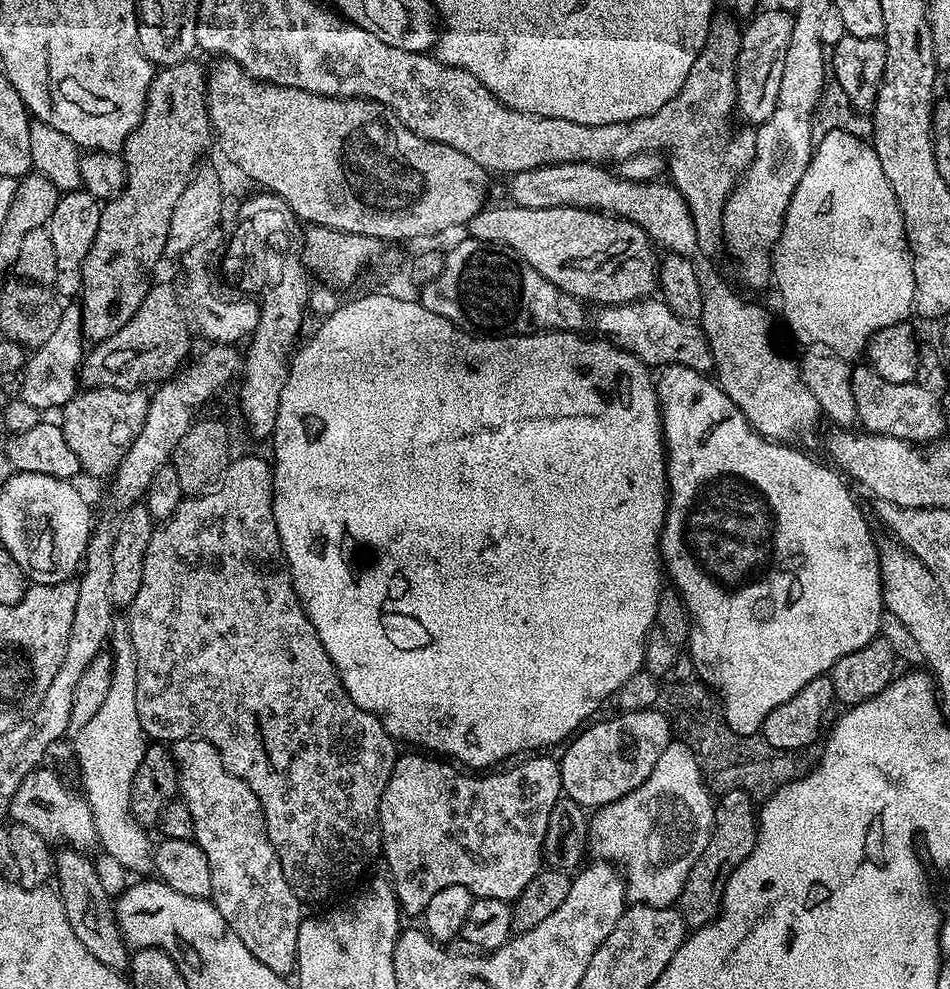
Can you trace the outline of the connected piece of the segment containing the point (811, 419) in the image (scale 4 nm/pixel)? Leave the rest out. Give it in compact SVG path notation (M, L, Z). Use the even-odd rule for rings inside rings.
M568 163L548 165L535 168L530 171L515 173L509 180L511 200L517 207L530 209L548 208L609 208L617 217L627 218L633 224L641 227L647 233L650 240L661 249L671 252L673 255L685 256L693 259L695 273L698 277L699 289L702 290L702 314L699 318L700 327L707 336L710 350L714 358L714 372L720 388L731 398L740 410L742 410L748 423L760 433L774 442L792 442L794 438L812 429L818 418L821 417L821 408L817 404L814 394L808 390L801 378L797 361L786 356L778 350L772 336L772 326L767 314L758 306L743 304L733 294L731 288L722 280L717 270L711 263L712 260L699 254L696 230L693 218L689 212L689 206L681 191L671 183L655 181L625 180L621 176L609 176L607 169L599 165L588 163Z

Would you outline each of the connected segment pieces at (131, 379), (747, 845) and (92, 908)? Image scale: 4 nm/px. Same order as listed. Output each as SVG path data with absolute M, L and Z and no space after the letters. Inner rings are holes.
M156 286L149 287L148 294L144 297L142 306L138 306L134 318L130 318L130 322L126 322L122 330L110 334L110 338L93 343L92 348L87 349L83 363L79 367L79 383L85 389L136 390L144 386L140 384L155 385L157 382L172 379L181 365L189 359L190 324L186 316L185 320L179 306L174 301L167 300L162 289Z
M739 788L723 793L715 801L710 842L706 842L706 850L702 850L698 862L694 862L690 874L686 874L686 882L680 891L680 916L689 929L705 928L719 916L720 903L724 900L726 882L730 874L734 874L734 870L747 858L750 850L754 850L758 812L754 804L752 808L752 799L749 793Z
M67 846L61 849L54 856L54 888L66 910L70 930L74 930L74 938L78 938L78 942L82 942L102 966L123 973L129 967L130 948L116 925L113 901L106 886L102 886L102 878L98 878L93 857Z

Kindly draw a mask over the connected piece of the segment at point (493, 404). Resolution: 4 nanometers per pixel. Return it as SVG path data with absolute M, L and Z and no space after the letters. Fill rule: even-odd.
M389 294L382 296L360 296L349 304L341 303L329 316L323 317L320 329L308 340L304 349L297 351L288 370L286 390L282 390L282 402L278 406L278 418L270 437L272 444L272 513L276 529L282 542L284 564L292 576L292 585L298 594L305 614L310 618L326 654L344 683L344 689L354 698L362 710L380 717L382 726L393 738L408 744L421 744L421 749L443 754L453 761L461 760L469 764L469 769L484 770L487 764L496 764L507 756L519 757L533 750L544 750L547 744L556 744L559 740L567 741L585 722L591 721L596 711L604 703L611 701L621 686L635 672L644 668L644 643L652 629L656 607L660 601L662 585L662 557L660 555L660 534L664 530L664 516L668 513L668 493L666 491L666 449L664 430L660 418L660 397L654 376L649 365L645 364L633 352L607 344L604 340L587 340L576 336L575 331L546 332L531 334L473 334L461 330L446 318L423 307L415 299L403 301Z

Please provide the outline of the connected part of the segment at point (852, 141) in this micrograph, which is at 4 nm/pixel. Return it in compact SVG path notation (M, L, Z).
M826 132L819 137L815 145L810 166L806 166L806 174L802 174L802 182L794 190L788 212L784 215L784 229L774 245L774 284L780 287L780 296L784 299L784 316L792 327L792 332L804 344L819 346L838 357L851 358L865 351L868 341L878 330L891 324L898 324L909 319L914 308L916 287L914 286L914 270L912 258L906 247L904 235L904 219L900 213L900 202L897 200L886 174L882 174L882 162L878 162L876 149L867 139L849 132Z

